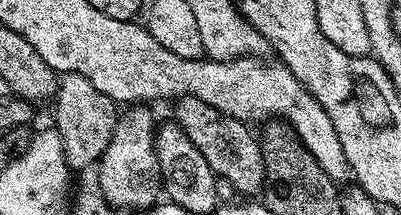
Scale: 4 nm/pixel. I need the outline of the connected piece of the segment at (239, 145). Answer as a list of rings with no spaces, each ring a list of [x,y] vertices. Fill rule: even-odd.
[[[193,95],[183,96],[176,105],[174,122],[184,130],[186,137],[190,137],[190,141],[194,141],[194,149],[206,157],[206,165],[210,165],[217,180],[224,182],[225,179],[238,194],[248,195],[244,197],[259,196],[264,190],[264,162],[257,136],[248,132],[249,124],[215,111]]]

